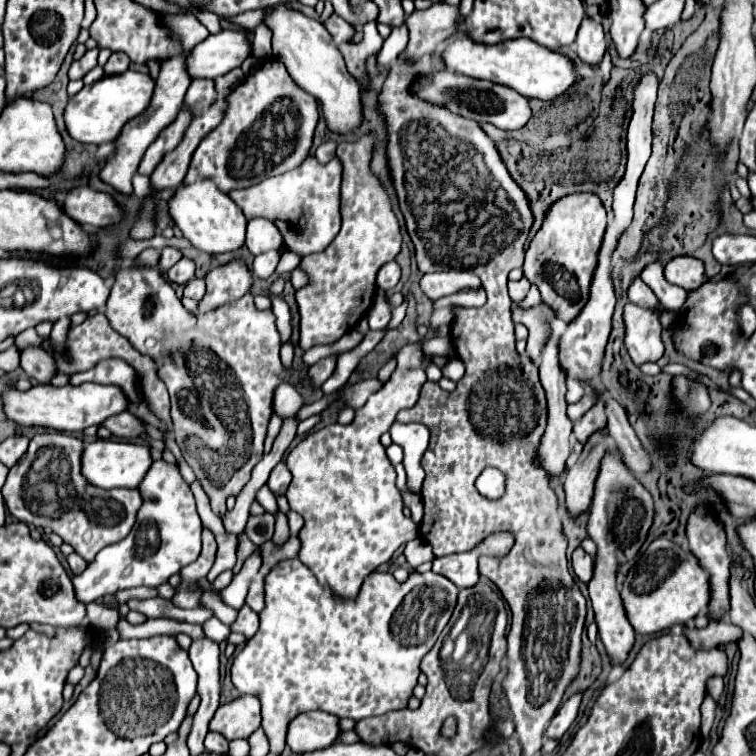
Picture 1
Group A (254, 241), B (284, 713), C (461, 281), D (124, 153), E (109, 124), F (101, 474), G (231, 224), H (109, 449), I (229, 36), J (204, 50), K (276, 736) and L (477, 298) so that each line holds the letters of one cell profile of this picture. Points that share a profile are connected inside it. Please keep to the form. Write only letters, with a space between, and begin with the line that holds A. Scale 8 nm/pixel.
A
B K
C
D
E
F H
G
I J
L

